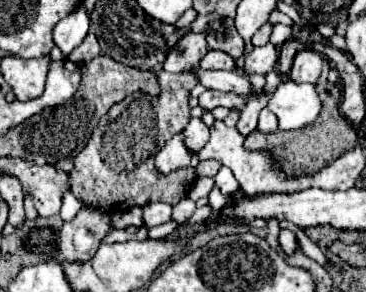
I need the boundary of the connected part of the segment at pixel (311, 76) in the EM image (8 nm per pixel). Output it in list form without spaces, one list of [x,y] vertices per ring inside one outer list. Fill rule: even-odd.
[[[303,49],[295,55],[293,67],[289,71],[289,79],[293,79],[295,83],[311,83],[315,85],[319,75],[321,75],[321,55],[309,49]]]

